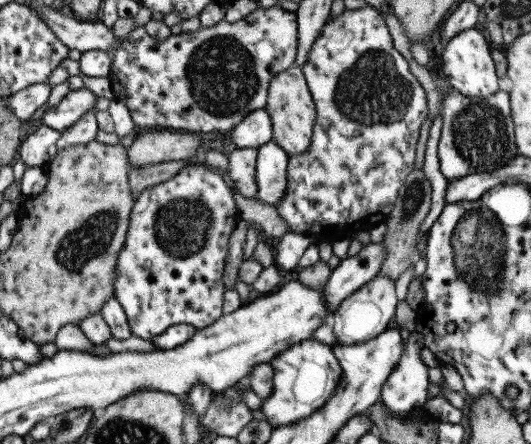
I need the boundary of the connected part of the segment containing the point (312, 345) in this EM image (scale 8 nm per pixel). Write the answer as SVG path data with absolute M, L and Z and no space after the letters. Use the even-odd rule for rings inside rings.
M314 340L292 345L268 362L274 370L272 395L264 399L260 410L273 428L280 424L298 422L313 414L320 406L326 404L326 400L332 396L334 388L338 387L342 378L342 369L332 346L316 343Z

